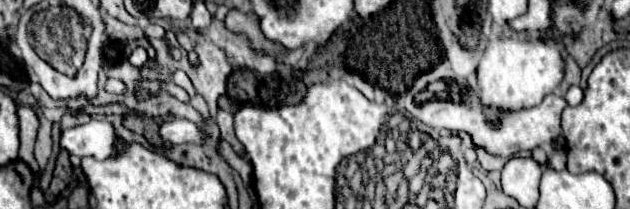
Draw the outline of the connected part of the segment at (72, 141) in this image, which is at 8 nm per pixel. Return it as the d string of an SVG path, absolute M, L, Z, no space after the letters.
M91 120L89 124L67 128L61 134L61 146L79 158L93 156L97 160L105 160L115 154L117 134L111 122Z

